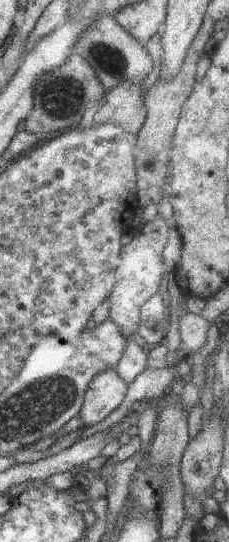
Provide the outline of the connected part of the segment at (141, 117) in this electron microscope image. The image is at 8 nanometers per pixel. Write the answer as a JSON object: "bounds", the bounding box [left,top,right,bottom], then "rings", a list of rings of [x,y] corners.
{"bounds":[94,83,146,138],"rings":[[[124,83],[107,92],[106,103],[94,116],[95,124],[115,124],[136,138],[146,120],[142,85]]]}

